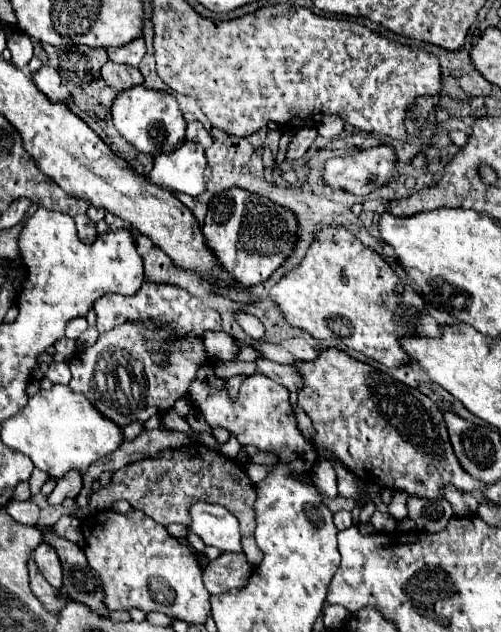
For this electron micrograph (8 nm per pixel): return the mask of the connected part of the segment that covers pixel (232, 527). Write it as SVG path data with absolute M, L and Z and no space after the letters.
M199 502L191 506L191 530L207 544L223 552L241 552L241 534L235 516L219 506Z

